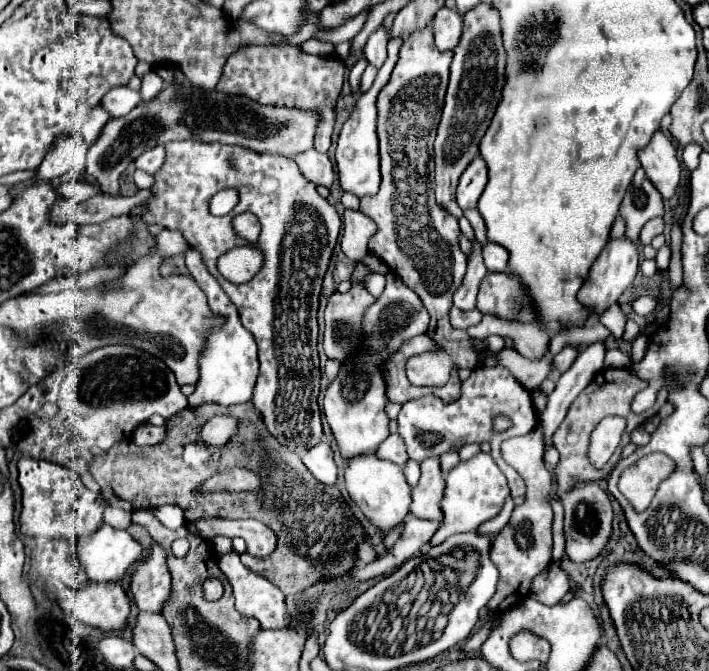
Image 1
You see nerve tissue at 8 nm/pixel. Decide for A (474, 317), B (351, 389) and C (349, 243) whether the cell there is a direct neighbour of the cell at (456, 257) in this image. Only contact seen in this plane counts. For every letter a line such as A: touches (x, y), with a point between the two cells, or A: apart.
A: touches (450, 321)
B: touches (417, 297)
C: touches (376, 226)

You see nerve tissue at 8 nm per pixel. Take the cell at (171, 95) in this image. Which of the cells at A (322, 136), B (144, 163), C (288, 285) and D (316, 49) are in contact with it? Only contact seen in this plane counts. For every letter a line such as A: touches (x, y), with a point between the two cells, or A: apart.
A: touches (278, 106)
B: touches (145, 150)
C: touches (231, 144)
D: apart

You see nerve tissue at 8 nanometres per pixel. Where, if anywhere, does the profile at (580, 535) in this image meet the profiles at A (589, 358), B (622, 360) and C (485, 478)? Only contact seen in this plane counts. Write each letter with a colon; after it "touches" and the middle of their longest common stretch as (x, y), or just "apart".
A: touches (572, 402)
B: touches (617, 367)
C: apart

